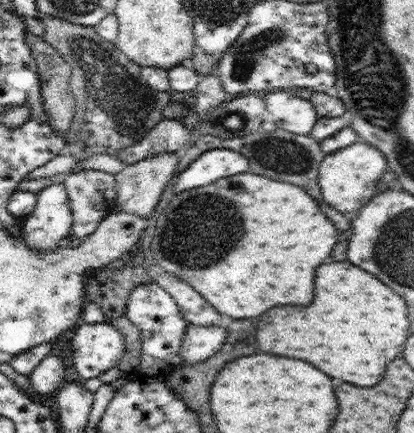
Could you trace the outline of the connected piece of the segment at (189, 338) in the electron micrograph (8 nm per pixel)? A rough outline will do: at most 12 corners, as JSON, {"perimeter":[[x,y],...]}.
{"perimeter":[[189,324],[180,349],[184,365],[220,351],[224,327]]}

